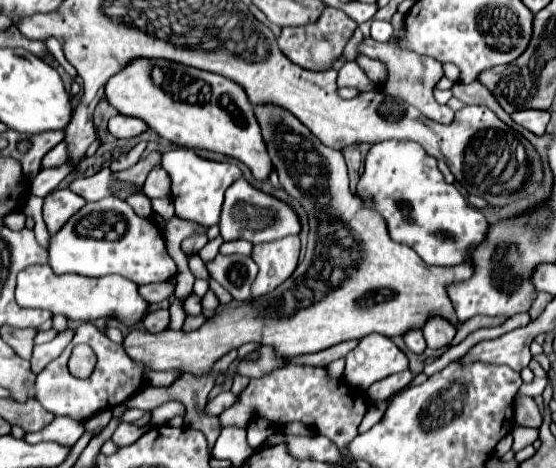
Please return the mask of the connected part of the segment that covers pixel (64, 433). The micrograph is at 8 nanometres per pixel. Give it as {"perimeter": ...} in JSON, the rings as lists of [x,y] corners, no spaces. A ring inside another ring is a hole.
{"perimeter":[[[59,419],[59,421],[51,421],[51,425],[47,425],[45,429],[37,431],[37,433],[25,433],[25,441],[27,443],[39,443],[39,441],[55,441],[61,445],[69,445],[73,447],[77,443],[77,439],[83,435],[83,423],[75,421],[75,419]]]}

